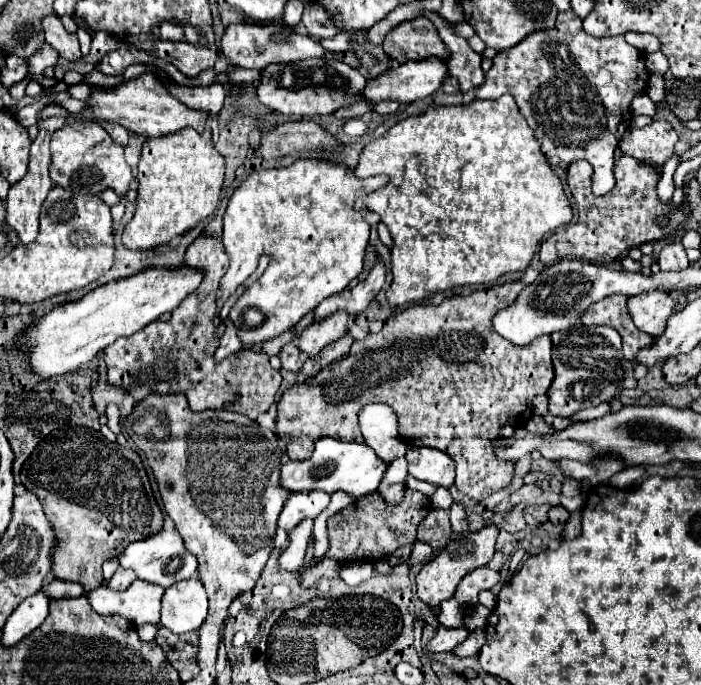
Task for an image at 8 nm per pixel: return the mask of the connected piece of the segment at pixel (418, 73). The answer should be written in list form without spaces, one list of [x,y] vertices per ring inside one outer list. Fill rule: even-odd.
[[[428,57],[422,61],[408,61],[398,69],[386,73],[384,77],[368,81],[364,97],[376,103],[384,99],[394,99],[400,103],[426,99],[442,87],[446,71],[448,71],[446,63],[436,57]]]

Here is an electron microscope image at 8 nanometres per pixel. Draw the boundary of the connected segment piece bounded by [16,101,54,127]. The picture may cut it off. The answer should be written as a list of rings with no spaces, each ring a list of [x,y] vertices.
[[[46,101],[46,103],[34,103],[34,105],[28,105],[20,111],[20,115],[16,115],[16,121],[20,121],[22,127],[30,127],[36,123],[36,115],[40,109],[44,109],[46,105],[54,105],[54,101]]]

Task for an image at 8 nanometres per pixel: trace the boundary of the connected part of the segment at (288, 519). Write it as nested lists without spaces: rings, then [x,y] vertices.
[[[308,491],[308,493],[292,493],[290,499],[286,501],[280,519],[278,519],[278,527],[292,531],[300,521],[304,519],[314,519],[318,517],[330,503],[330,495],[324,491]]]

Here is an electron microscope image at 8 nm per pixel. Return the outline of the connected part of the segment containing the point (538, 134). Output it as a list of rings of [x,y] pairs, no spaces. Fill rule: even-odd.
[[[568,9],[558,13],[556,27],[534,31],[524,37],[518,45],[502,49],[492,59],[492,69],[486,73],[486,81],[474,89],[476,99],[498,99],[504,93],[510,93],[516,99],[516,105],[534,129],[534,137],[542,147],[542,153],[552,163],[572,163],[576,159],[586,159],[598,179],[596,195],[606,195],[614,185],[612,165],[614,151],[618,141],[628,131],[628,109],[636,93],[642,93],[648,83],[648,71],[644,67],[644,55],[624,41],[624,35],[614,37],[592,37],[584,33],[580,17]]]

